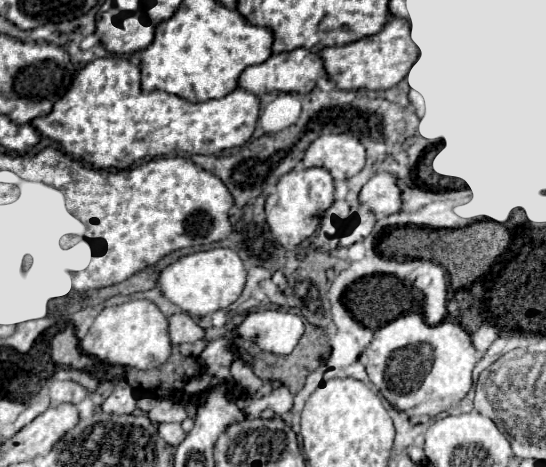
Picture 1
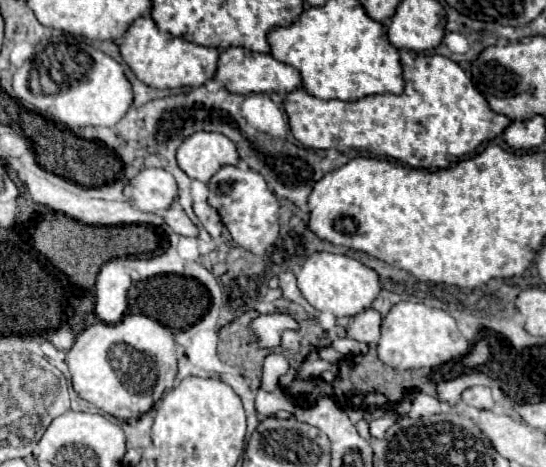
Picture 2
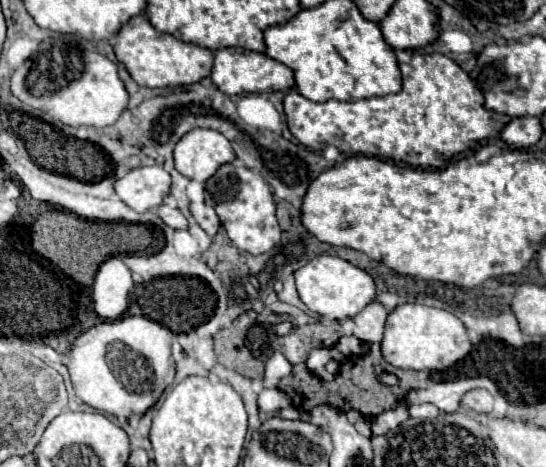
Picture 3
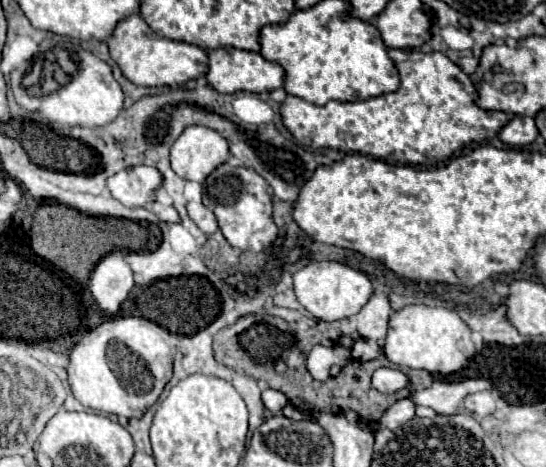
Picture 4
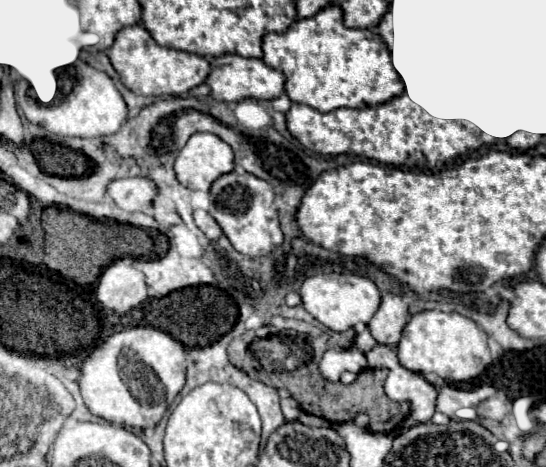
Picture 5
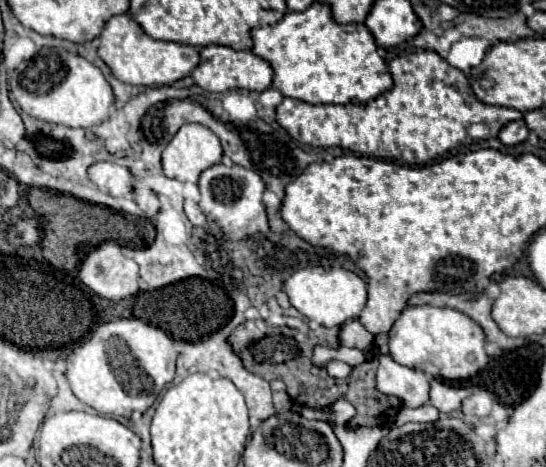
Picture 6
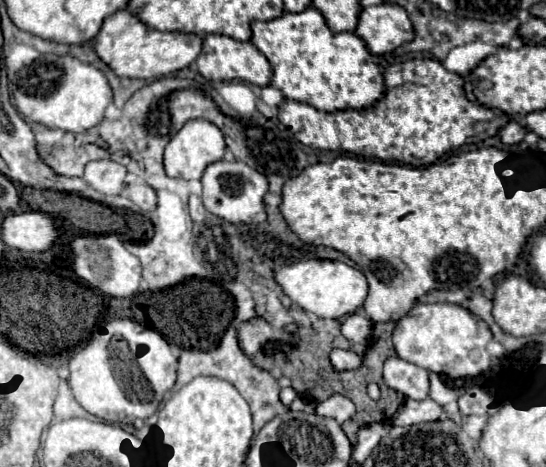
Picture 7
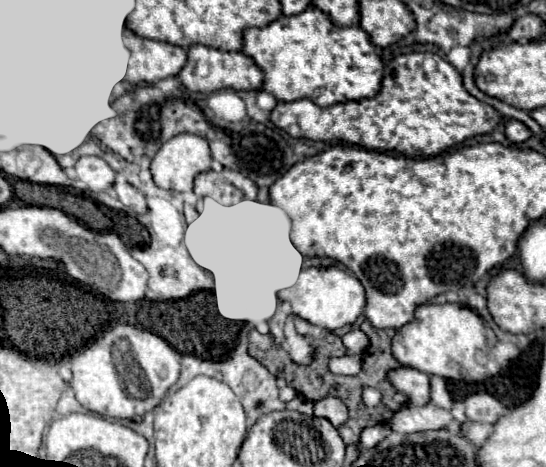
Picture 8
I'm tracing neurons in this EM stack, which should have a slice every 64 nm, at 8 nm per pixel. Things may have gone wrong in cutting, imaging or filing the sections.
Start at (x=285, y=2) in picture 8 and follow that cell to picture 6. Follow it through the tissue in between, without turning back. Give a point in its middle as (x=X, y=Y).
(x=298, y=0)

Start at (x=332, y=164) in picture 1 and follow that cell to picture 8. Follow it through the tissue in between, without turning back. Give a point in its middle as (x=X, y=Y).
(x=183, y=157)

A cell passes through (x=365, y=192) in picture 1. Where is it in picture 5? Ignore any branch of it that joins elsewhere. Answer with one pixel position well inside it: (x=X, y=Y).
(x=130, y=194)

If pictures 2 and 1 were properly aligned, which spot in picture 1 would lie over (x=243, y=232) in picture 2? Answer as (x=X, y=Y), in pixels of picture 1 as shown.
(x=302, y=232)

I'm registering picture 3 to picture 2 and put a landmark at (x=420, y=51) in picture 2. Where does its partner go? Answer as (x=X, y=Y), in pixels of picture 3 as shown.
(x=420, y=51)

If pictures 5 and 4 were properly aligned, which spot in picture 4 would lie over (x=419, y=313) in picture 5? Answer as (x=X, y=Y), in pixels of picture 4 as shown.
(x=408, y=308)

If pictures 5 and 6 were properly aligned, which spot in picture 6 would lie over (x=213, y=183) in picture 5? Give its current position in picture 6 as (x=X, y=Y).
(x=204, y=174)

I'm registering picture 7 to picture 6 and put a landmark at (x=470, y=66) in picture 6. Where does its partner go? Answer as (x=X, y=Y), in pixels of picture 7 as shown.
(x=471, y=71)

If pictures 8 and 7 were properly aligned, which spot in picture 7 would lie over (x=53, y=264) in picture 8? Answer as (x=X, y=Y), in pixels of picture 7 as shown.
(x=53, y=263)

